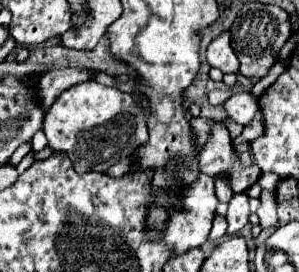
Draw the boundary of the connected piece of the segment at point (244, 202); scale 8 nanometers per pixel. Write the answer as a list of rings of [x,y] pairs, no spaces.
[[[237,193],[233,195],[233,199],[229,201],[229,209],[227,209],[227,223],[229,223],[229,235],[237,233],[249,219],[249,197],[247,193]]]

